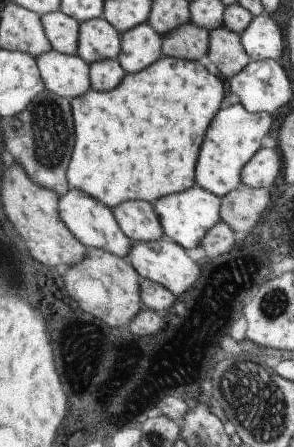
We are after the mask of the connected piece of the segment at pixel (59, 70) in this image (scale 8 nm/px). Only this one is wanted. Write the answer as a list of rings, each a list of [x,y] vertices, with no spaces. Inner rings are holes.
[[[47,50],[34,58],[43,87],[56,96],[73,100],[90,89],[88,65],[75,56]]]

